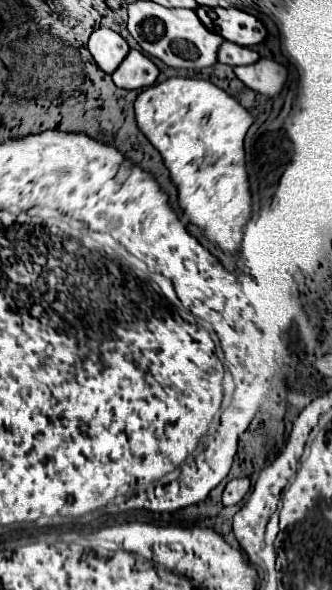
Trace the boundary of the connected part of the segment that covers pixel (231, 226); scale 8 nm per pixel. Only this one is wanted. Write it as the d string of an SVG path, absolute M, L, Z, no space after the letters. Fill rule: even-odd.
M168 78L154 84L136 98L134 108L140 130L160 150L172 182L178 186L178 202L188 222L198 226L202 234L222 252L238 254L242 244L242 228L248 224L252 214L252 192L244 158L244 138L254 124L252 114L220 86L196 78Z

